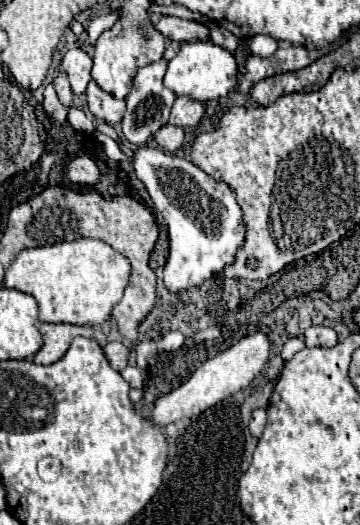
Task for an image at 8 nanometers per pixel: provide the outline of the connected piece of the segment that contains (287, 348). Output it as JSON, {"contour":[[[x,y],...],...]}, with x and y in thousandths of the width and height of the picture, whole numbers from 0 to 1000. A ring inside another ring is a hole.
{"contour":[[[836,640],[803,644],[803,648],[792,651],[786,667],[781,667],[781,682],[786,682],[786,686],[803,686],[819,670],[831,670],[831,667],[842,667],[842,663],[847,663],[847,651],[842,651],[842,644],[836,644]]]}

